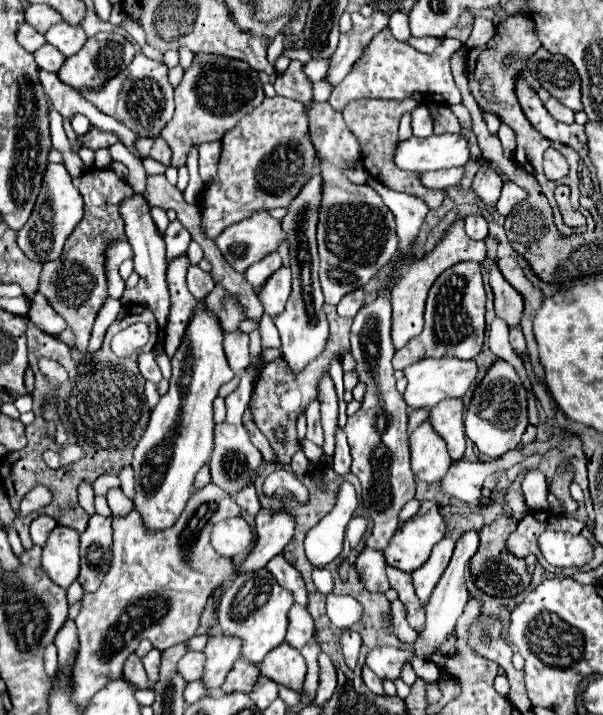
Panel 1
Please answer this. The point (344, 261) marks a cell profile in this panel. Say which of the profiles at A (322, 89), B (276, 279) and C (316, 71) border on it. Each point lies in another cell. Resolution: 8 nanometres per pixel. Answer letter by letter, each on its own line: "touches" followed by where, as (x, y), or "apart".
A: touches (312, 95)
B: apart
C: touches (305, 75)

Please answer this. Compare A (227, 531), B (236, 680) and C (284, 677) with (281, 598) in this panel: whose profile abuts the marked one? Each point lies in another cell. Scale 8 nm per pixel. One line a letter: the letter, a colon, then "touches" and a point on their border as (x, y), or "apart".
A: apart
B: touches (248, 662)
C: touches (270, 651)

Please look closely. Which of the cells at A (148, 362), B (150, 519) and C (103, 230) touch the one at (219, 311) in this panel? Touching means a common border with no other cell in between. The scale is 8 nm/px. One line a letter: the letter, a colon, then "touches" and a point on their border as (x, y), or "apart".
A: apart
B: touches (213, 315)
C: apart

